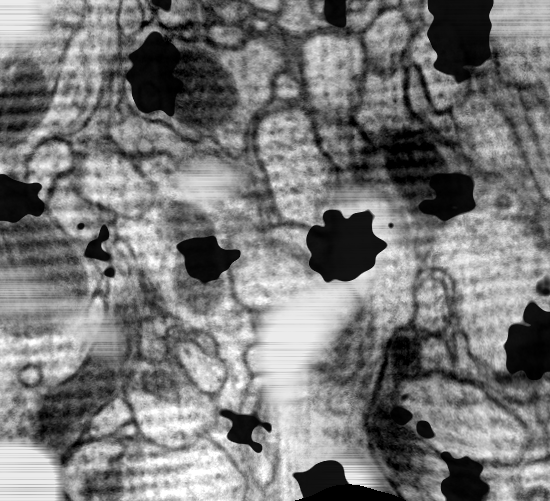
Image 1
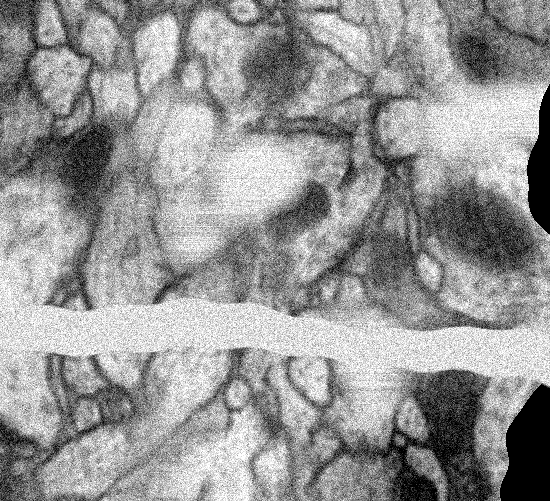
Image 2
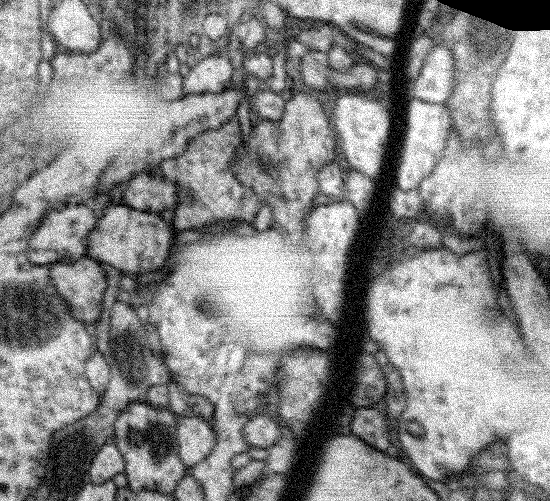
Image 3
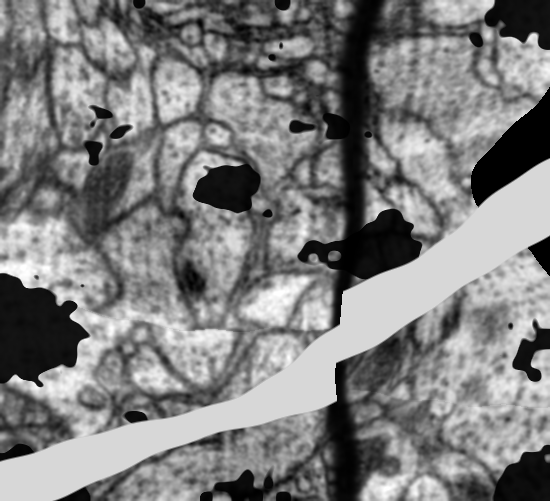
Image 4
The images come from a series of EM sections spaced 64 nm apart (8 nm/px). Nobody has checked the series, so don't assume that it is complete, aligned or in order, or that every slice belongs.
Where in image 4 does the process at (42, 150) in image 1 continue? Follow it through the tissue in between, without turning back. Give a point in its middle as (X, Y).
(416, 216)

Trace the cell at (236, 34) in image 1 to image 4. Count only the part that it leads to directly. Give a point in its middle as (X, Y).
(279, 85)

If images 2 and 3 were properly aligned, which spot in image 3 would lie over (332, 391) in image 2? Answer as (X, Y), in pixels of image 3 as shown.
(177, 449)

